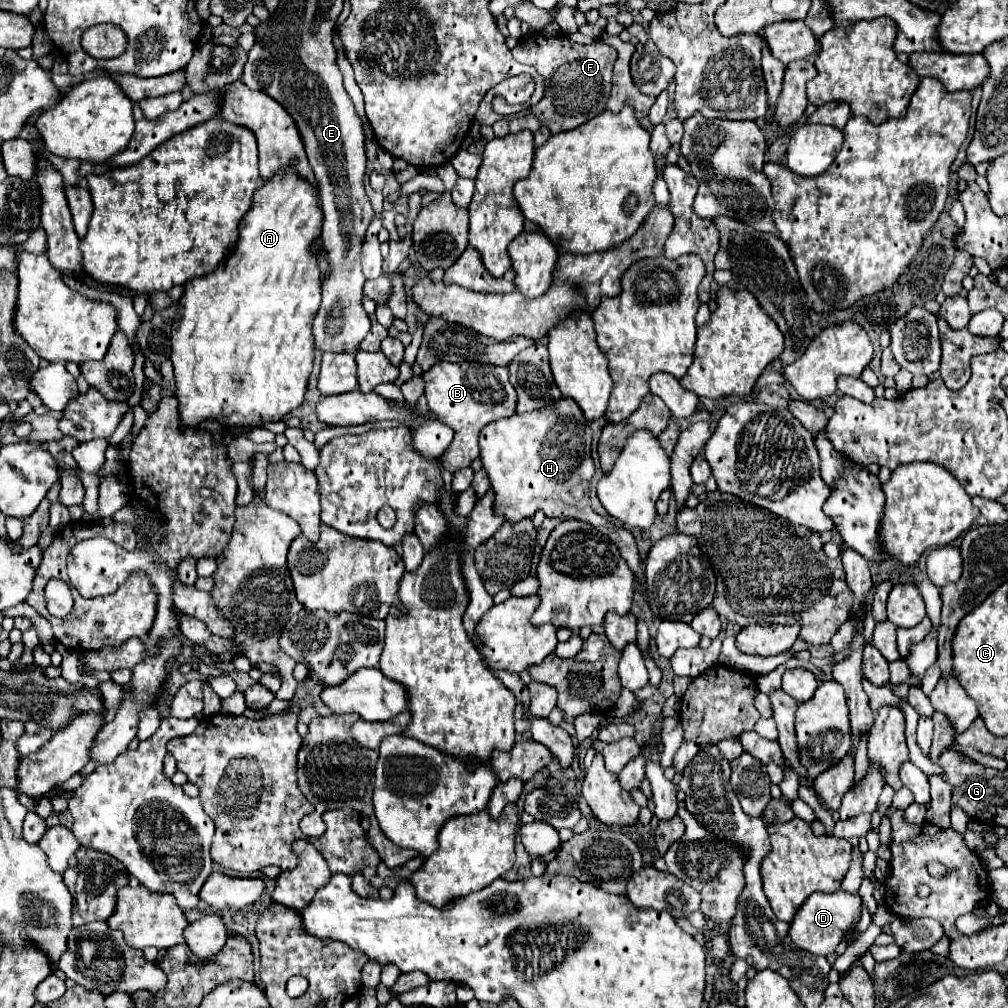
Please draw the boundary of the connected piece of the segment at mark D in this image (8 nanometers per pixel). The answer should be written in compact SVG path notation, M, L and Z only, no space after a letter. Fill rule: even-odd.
M833 892L833 894L811 894L805 904L797 910L793 922L789 924L789 938L797 948L803 948L815 956L833 954L841 938L853 930L861 916L861 896L849 892Z

